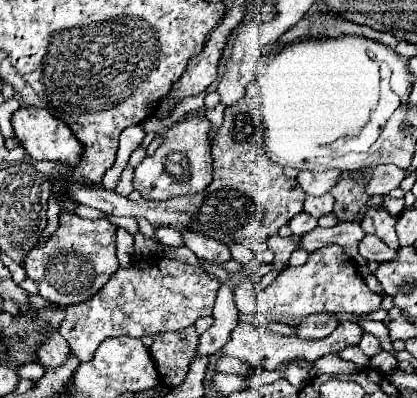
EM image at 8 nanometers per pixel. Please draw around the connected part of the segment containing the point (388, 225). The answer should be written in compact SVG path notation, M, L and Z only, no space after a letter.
M368 208L364 220L360 222L360 226L364 228L366 234L374 234L374 236L378 236L380 240L384 240L388 246L398 248L394 224L396 224L396 218L390 216L390 214L386 212L386 208Z

